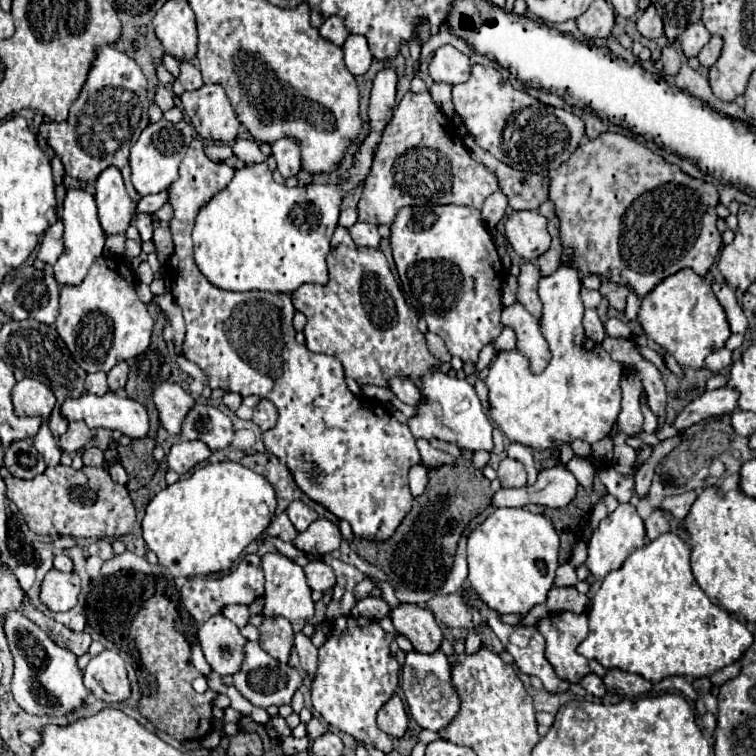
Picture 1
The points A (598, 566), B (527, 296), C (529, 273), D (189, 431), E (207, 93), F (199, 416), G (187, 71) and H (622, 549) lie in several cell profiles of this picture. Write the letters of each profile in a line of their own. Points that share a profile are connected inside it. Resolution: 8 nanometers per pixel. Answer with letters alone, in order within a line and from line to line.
A H
B C
D F
E
G

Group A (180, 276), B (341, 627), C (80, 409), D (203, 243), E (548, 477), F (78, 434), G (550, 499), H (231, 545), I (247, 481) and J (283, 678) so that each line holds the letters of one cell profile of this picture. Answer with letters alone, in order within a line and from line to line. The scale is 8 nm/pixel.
A
B
C
D
E G
F
H I
J

